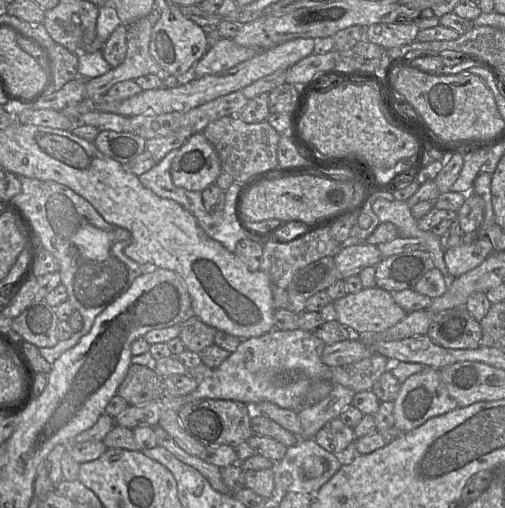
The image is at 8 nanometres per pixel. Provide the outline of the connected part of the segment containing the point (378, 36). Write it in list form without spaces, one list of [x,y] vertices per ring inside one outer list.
[[[414,22],[379,23],[366,27],[364,38],[385,50],[398,49],[414,42],[419,30]]]

